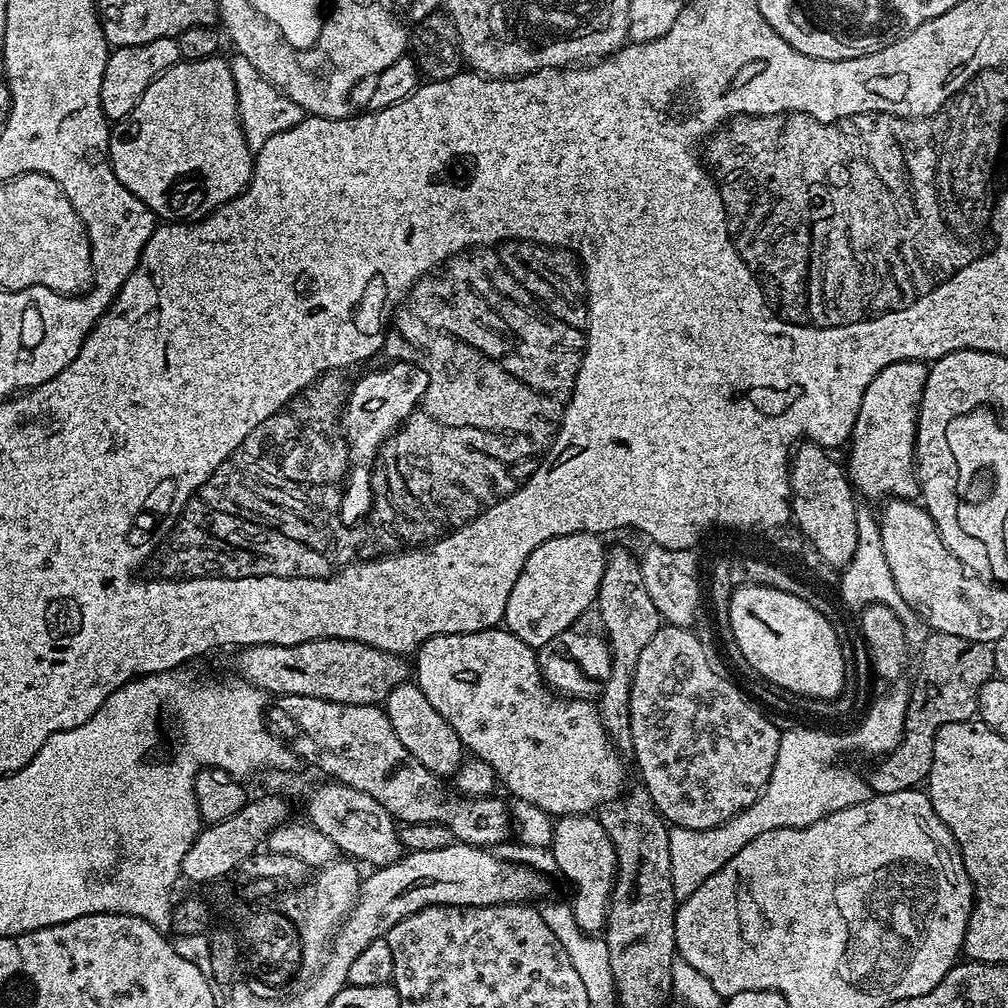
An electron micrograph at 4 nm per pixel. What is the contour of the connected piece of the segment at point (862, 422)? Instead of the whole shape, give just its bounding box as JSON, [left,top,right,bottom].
[846,360,929,502]

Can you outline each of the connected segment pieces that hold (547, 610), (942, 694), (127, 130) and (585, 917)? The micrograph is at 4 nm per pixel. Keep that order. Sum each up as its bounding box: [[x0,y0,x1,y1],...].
[[503,532,606,650],[866,632,996,794],[108,54,254,222],[550,814,616,933]]

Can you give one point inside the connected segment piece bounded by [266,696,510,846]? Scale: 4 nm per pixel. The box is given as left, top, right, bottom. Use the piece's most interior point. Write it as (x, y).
(354, 744)

